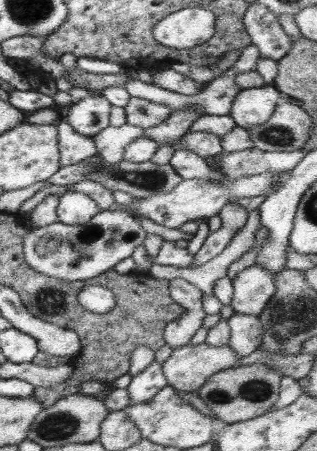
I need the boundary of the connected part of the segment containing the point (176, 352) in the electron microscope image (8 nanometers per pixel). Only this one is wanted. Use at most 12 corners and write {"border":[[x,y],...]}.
{"border":[[228,346],[175,348],[159,370],[176,392],[193,392],[235,366]]}

